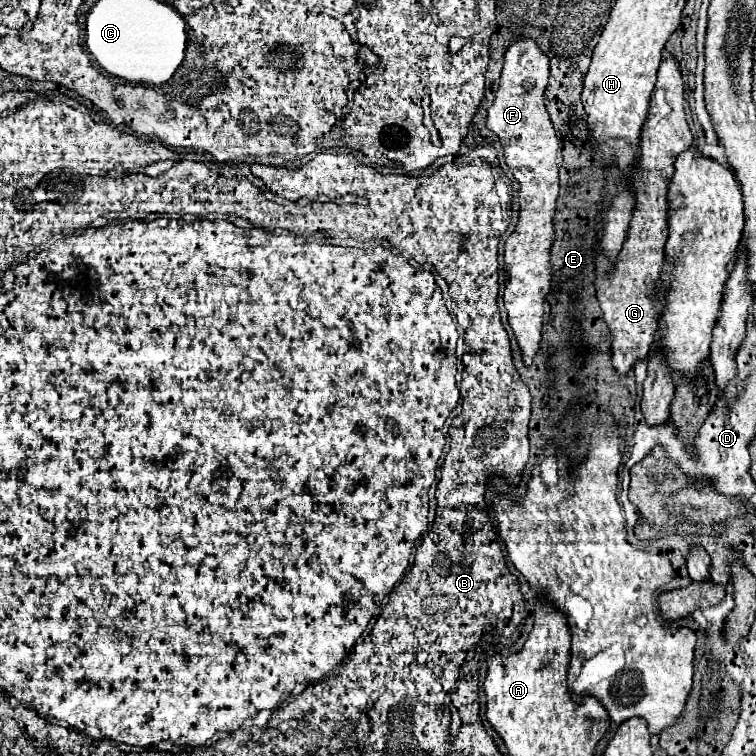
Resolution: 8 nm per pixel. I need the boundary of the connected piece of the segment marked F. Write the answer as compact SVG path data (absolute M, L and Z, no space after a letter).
M520 39L514 45L508 47L504 55L504 67L500 75L500 85L496 91L494 103L488 107L486 125L500 137L500 143L504 147L506 165L514 173L514 177L520 181L520 217L514 233L508 237L504 245L504 269L506 269L506 287L504 287L504 305L508 311L508 321L514 329L514 335L518 339L518 345L524 355L524 363L530 365L532 357L538 351L540 335L542 335L542 319L544 319L544 299L550 293L550 281L552 281L552 263L550 263L550 247L554 243L554 215L556 215L556 201L558 201L558 165L556 165L556 153L558 153L558 137L552 127L550 115L544 107L544 89L548 85L550 77L550 61L534 43L534 39Z

